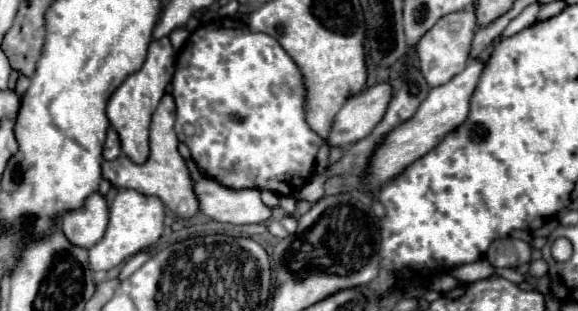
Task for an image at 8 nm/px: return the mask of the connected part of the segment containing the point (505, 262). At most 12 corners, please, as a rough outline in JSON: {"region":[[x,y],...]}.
{"region":[[497,239],[487,249],[495,267],[531,261],[531,241]]}

